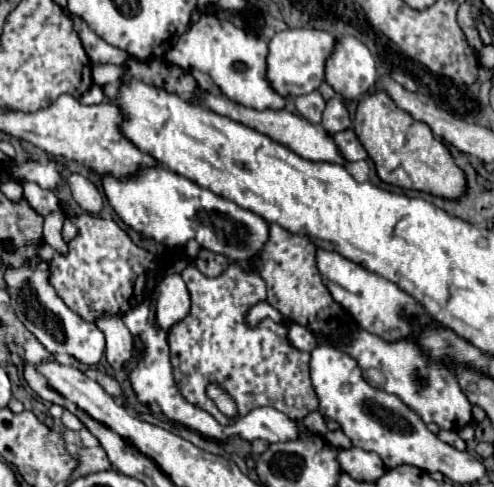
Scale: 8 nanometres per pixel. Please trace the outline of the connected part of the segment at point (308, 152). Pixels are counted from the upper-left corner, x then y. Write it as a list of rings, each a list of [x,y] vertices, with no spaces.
[[[202,90],[198,94],[198,100],[204,108],[210,108],[212,112],[216,112],[220,116],[226,116],[234,122],[240,122],[248,128],[254,128],[260,134],[266,134],[268,138],[272,138],[274,142],[280,142],[282,146],[288,146],[292,152],[300,154],[302,158],[308,158],[308,160],[314,160],[314,162],[332,162],[332,164],[346,166],[344,158],[340,158],[340,150],[336,150],[336,144],[332,142],[332,134],[328,134],[320,124],[312,124],[298,114],[292,114],[288,110],[262,110],[262,112],[258,112],[258,110],[252,110],[252,108],[246,108],[242,104],[232,102],[230,98],[222,96],[222,94],[212,94],[212,92],[206,92],[206,90]]]

